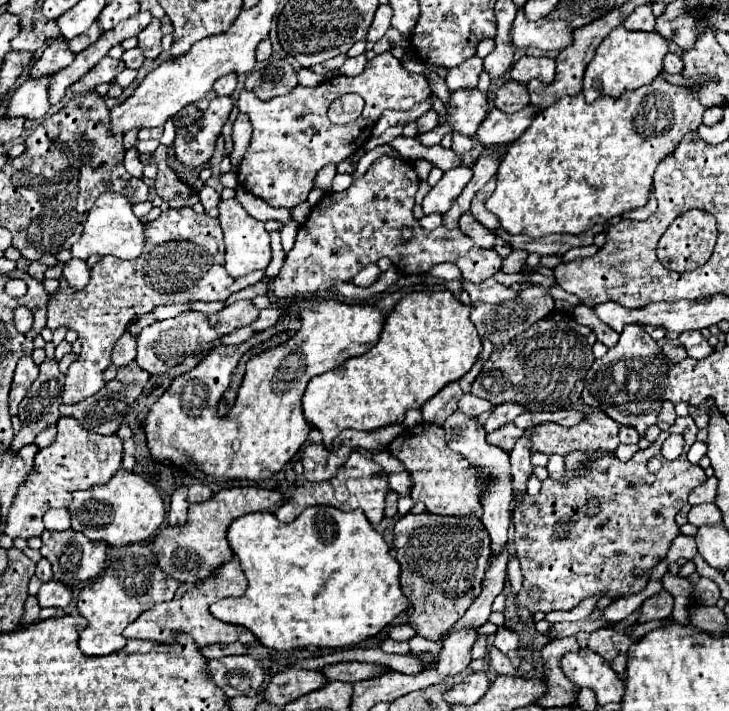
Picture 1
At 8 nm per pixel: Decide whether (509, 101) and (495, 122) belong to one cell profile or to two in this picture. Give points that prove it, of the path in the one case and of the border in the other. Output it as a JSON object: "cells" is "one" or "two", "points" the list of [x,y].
{"cells":"two","points":[[495,108],[507,114],[517,114],[530,104]]}

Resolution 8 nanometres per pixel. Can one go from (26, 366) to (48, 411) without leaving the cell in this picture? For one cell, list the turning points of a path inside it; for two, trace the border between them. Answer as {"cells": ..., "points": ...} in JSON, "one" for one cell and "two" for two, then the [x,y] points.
{"cells":"two","points":[[17,415],[20,403],[26,398],[27,392],[30,390],[30,387],[34,384],[34,381],[38,376],[39,366]]}

